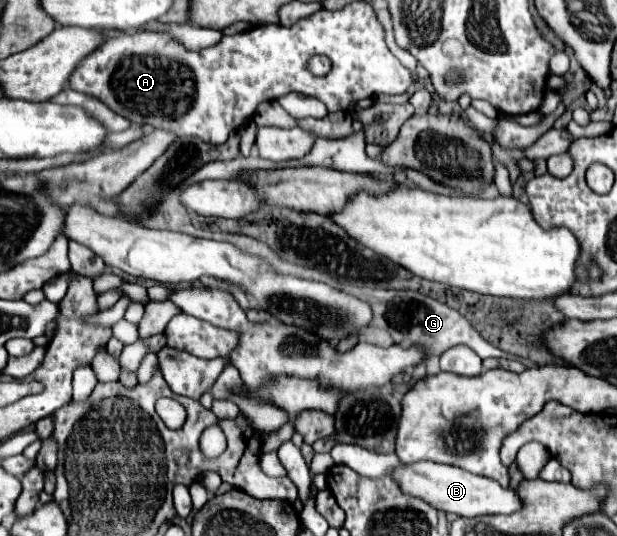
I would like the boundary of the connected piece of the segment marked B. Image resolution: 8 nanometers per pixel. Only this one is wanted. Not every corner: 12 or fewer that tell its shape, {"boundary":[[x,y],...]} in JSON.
{"boundary":[[419,461],[405,493],[461,517],[517,513],[515,489],[455,465]]}

